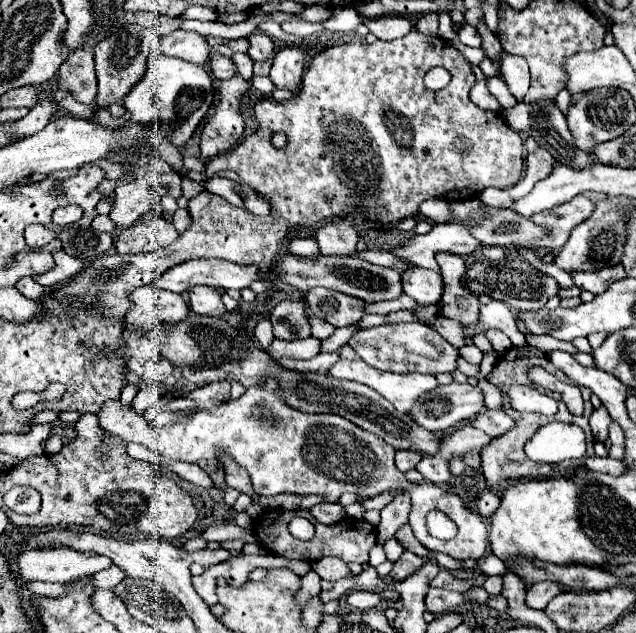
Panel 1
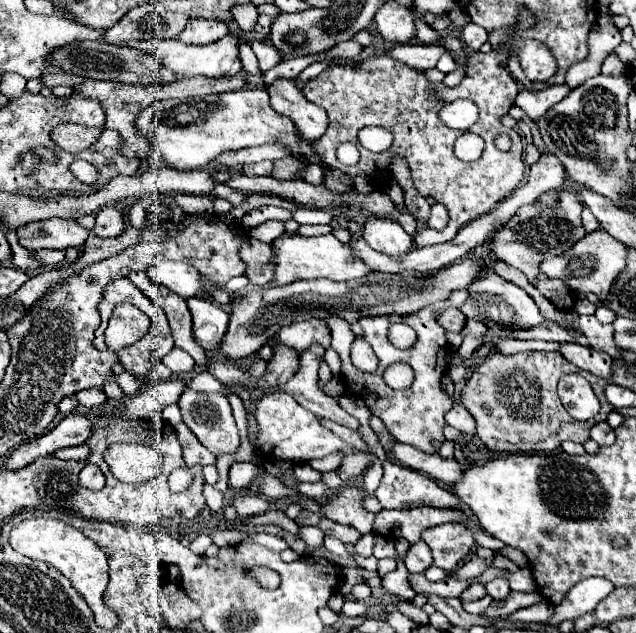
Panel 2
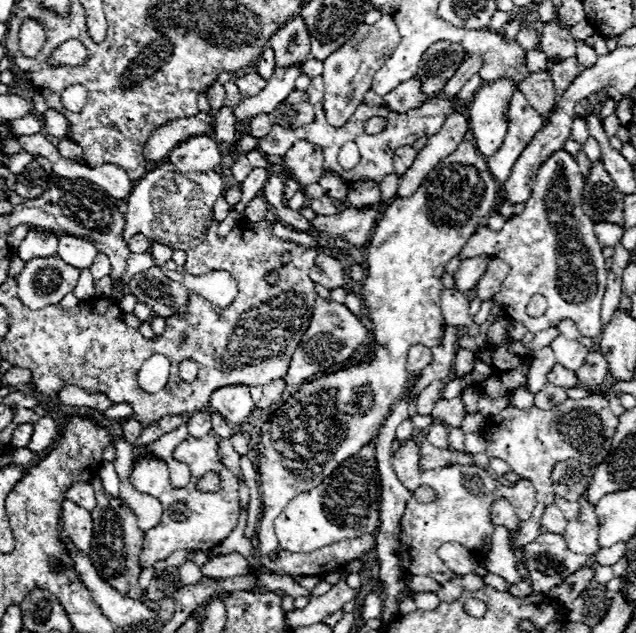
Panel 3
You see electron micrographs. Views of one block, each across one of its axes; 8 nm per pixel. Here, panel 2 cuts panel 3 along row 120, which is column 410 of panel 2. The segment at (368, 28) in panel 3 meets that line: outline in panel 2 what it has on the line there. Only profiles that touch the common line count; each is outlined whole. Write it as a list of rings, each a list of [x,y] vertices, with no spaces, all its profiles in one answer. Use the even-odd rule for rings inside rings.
[[[392,324],[388,336],[390,336],[390,342],[400,350],[412,348],[412,344],[416,342],[416,332],[406,324]]]

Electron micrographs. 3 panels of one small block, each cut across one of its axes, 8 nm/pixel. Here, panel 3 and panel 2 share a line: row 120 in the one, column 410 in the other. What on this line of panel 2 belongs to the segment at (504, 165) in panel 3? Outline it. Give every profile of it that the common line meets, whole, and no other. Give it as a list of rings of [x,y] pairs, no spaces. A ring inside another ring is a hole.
[[[430,506],[406,508],[406,510],[382,510],[376,514],[374,534],[386,538],[406,538],[410,544],[414,544],[420,540],[422,530],[448,522],[464,524],[466,528],[470,528],[478,546],[492,548],[492,550],[504,548],[504,542],[492,538],[482,528],[478,528],[478,524],[470,520],[462,510],[440,510]]]

